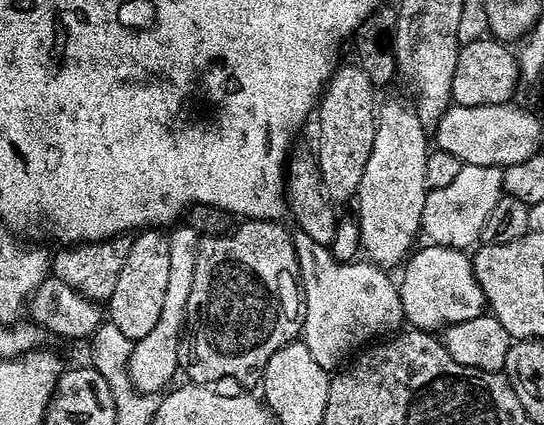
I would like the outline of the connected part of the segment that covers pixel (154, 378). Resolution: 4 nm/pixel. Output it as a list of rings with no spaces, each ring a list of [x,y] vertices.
[[[187,225],[173,226],[167,232],[167,236],[170,249],[170,277],[166,284],[166,297],[162,301],[162,317],[158,317],[158,325],[154,325],[154,329],[150,329],[146,337],[133,342],[128,363],[130,381],[136,390],[153,396],[163,392],[173,382],[172,374],[177,374],[180,365],[180,336],[184,334],[188,322],[188,302],[194,289],[196,248],[200,246],[202,238],[201,232]]]

